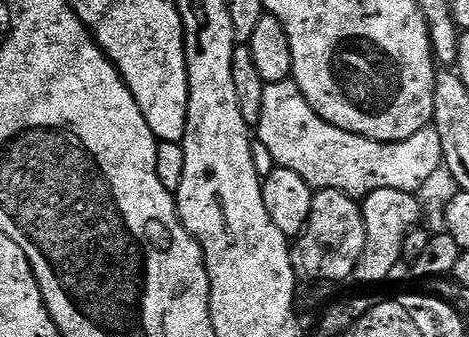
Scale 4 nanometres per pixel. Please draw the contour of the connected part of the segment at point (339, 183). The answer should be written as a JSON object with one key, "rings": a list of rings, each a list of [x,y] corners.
{"rings":[[[291,79],[264,86],[257,139],[265,143],[276,167],[293,169],[293,173],[297,173],[297,177],[304,179],[313,189],[320,191],[337,189],[352,197],[365,197],[377,189],[401,189],[419,193],[419,190],[444,166],[441,137],[433,125],[413,133],[413,137],[400,143],[382,143],[366,139],[357,133],[337,129],[337,125],[325,121],[311,108],[301,89]]]}

